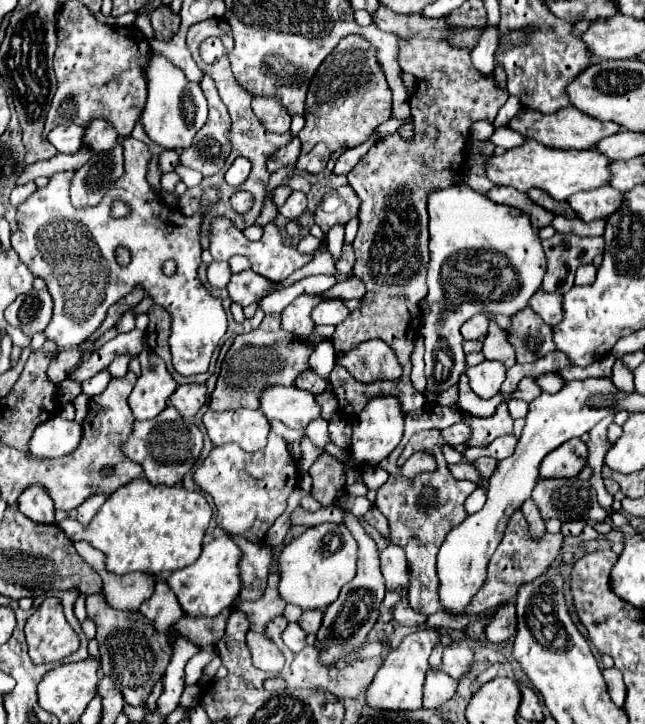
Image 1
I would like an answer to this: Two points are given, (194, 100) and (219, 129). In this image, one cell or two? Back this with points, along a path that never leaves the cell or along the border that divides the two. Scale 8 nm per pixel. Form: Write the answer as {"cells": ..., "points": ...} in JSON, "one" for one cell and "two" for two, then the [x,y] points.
{"cells":"two","points":[[180,152],[193,143],[195,134],[205,125],[208,118],[208,102],[200,83]]}

